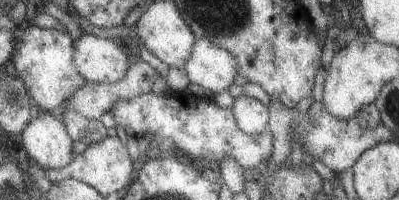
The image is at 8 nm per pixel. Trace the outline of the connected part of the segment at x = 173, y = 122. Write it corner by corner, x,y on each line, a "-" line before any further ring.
175,91
167,95
149,92
132,100
120,100
111,113
116,125
122,126
134,137
154,141
171,138
175,143
173,152
200,159
204,164
219,164
226,156
232,156
242,168
252,171
268,162
274,152
274,134
269,127
256,136
246,134
237,124
232,108
220,108
214,100
204,100
187,91

